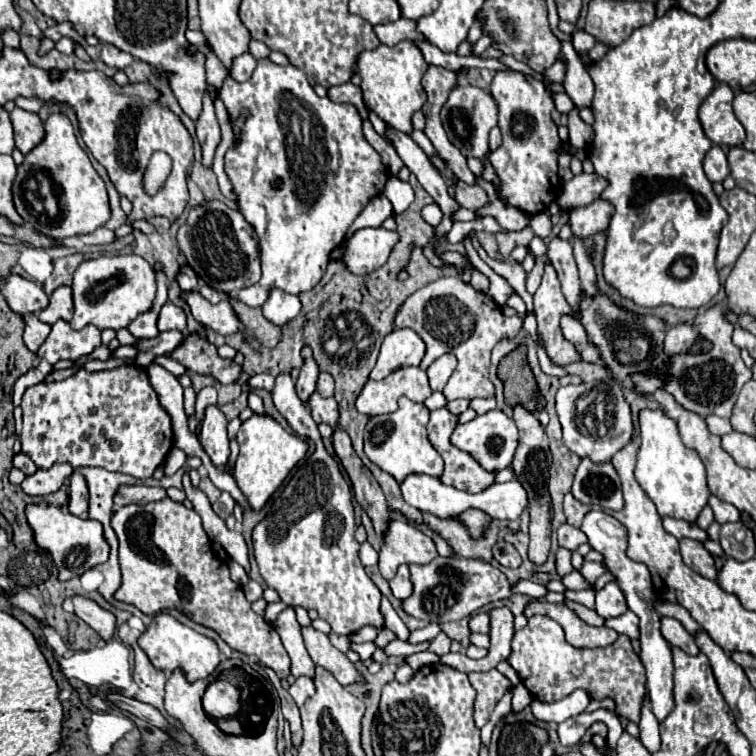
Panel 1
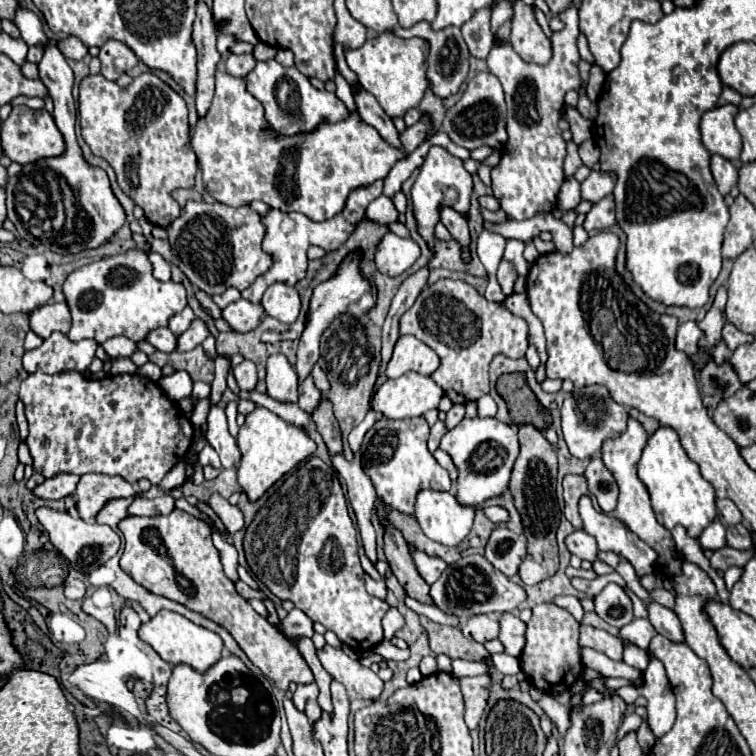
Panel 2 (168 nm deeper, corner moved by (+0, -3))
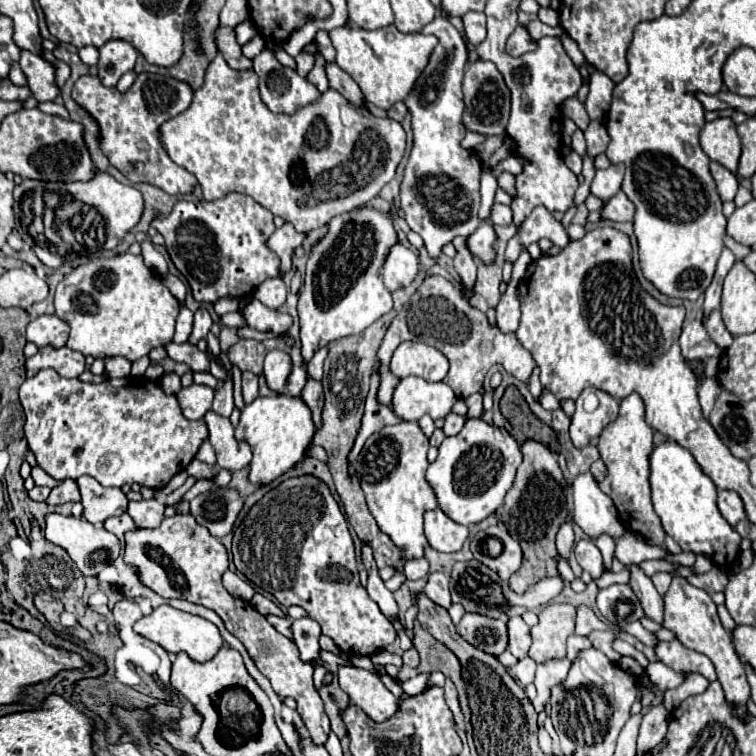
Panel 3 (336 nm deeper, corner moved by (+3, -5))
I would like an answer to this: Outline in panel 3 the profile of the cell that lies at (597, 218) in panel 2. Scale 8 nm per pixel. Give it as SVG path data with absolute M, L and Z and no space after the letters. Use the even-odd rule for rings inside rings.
M619 191L615 197L611 197L605 203L603 219L609 221L633 221L633 203L629 203L629 197Z

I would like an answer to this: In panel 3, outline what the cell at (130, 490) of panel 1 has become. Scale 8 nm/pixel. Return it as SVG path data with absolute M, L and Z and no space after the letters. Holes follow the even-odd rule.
M151 499L151 501L131 501L127 513L131 515L139 529L155 529L163 521L163 511L165 507L159 501Z

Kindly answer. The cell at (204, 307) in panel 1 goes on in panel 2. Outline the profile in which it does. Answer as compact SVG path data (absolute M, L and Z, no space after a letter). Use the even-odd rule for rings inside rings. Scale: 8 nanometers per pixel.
M238 299L238 301L230 303L226 309L222 309L222 319L236 333L248 333L254 327L258 327L262 315L264 315L264 309L246 299Z

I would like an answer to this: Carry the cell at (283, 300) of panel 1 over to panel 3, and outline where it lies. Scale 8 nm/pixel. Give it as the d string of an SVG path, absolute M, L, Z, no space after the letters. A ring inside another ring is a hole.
M275 277L275 279L265 279L255 295L255 299L259 299L263 305L271 307L271 309L279 309L283 303L285 303L285 297L287 297L287 287L283 283L281 277Z

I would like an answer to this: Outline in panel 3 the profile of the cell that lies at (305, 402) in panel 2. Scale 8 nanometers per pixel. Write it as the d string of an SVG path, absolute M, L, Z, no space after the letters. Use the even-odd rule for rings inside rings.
M293 365L293 369L291 369L291 375L289 375L289 379L287 379L287 383L285 383L285 391L289 393L289 395L301 395L301 389L305 387L305 381L307 381L307 371L305 371L305 367L297 367L297 365Z

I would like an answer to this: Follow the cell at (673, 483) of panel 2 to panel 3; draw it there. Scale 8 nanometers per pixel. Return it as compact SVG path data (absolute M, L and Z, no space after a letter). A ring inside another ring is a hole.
M667 441L651 453L651 491L653 507L661 517L665 533L671 535L683 551L691 551L695 555L701 553L719 569L731 573L739 557L741 535L737 535L737 531L719 513L717 487L711 477L705 475L695 457L675 441Z

